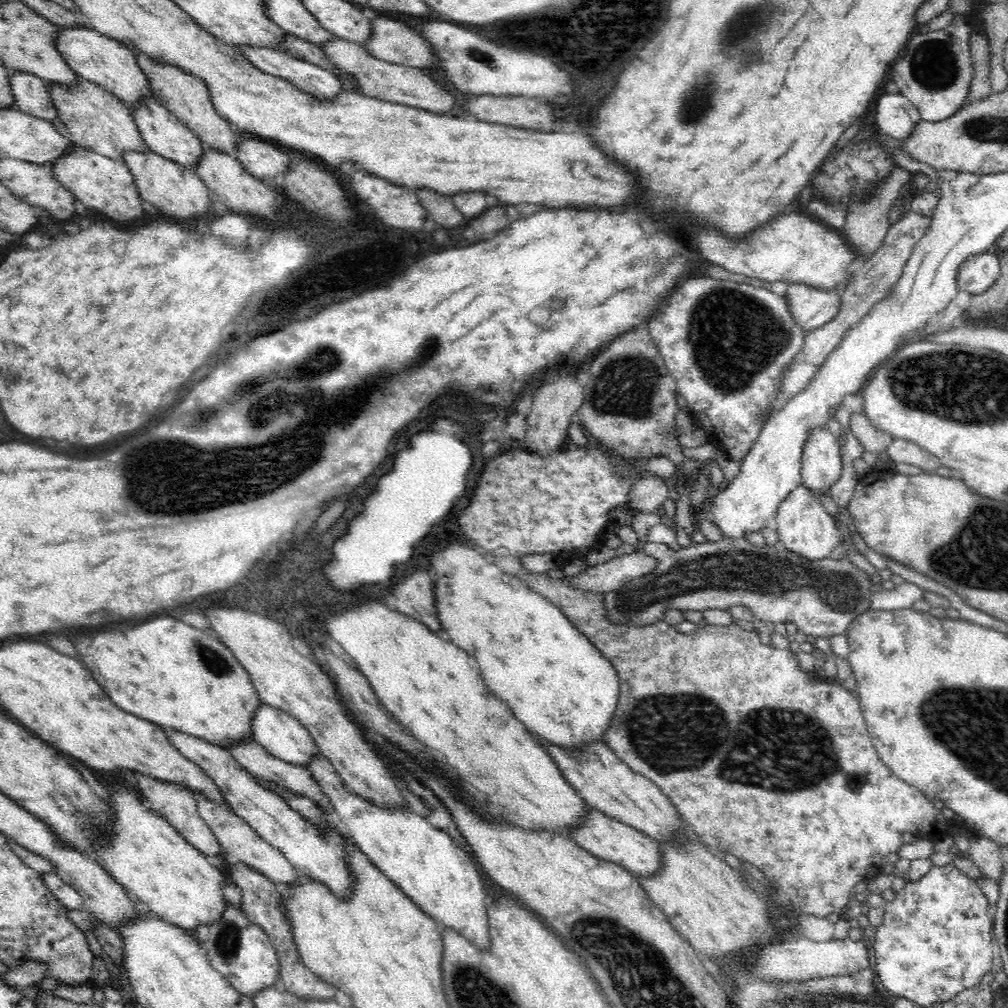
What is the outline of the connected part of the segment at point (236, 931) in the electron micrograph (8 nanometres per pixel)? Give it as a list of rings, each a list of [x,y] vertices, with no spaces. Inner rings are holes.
[[[233,905],[227,906],[220,923],[209,926],[209,938],[204,946],[212,968],[224,975],[232,987],[243,995],[254,997],[259,990],[281,985],[280,963],[272,941],[268,939],[268,933],[258,924],[252,924]]]

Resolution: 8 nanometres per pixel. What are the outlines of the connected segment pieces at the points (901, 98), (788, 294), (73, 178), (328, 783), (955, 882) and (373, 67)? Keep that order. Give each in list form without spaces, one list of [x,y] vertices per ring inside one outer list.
[[[886,92],[876,102],[878,131],[897,142],[907,139],[920,119],[918,107],[900,92]]]
[[[791,284],[784,294],[793,319],[806,331],[830,322],[838,313],[841,290],[822,290],[807,284]]]
[[[72,143],[69,151],[50,164],[55,179],[61,182],[75,196],[76,200],[80,200],[87,208],[96,210],[100,215],[108,218],[114,216],[116,220],[126,220],[126,222],[147,218],[146,212],[144,212],[144,202],[140,200],[133,174],[125,160],[122,157],[112,159],[102,156]]]
[[[320,752],[304,765],[312,772],[314,780],[327,795],[335,810],[335,820],[345,833],[360,847],[360,850],[382,871],[393,884],[396,884],[408,899],[412,900],[427,916],[433,918],[441,928],[452,928],[477,948],[492,948],[489,935],[488,908],[484,900],[486,890],[482,876],[472,863],[464,845],[455,841],[446,830],[437,829],[424,816],[416,815],[406,807],[382,808],[372,801],[352,794],[344,787],[333,764]]]
[[[953,863],[946,866],[933,865],[930,868],[930,872],[927,872],[920,880],[916,882],[910,882],[906,886],[896,893],[896,898],[892,902],[886,902],[884,908],[884,922],[882,926],[877,927],[876,936],[874,940],[874,954],[876,955],[876,967],[877,972],[882,984],[892,992],[892,994],[907,998],[910,1002],[915,1002],[920,1007],[929,1007],[932,1004],[942,1003],[946,1000],[952,1000],[956,994],[960,994],[963,990],[975,987],[982,982],[982,977],[986,972],[990,972],[993,964],[993,952],[992,952],[992,930],[994,929],[994,923],[988,916],[988,898],[984,896],[982,888],[978,886],[977,880],[968,877],[956,868]]]
[[[336,37],[327,43],[321,44],[319,48],[324,51],[326,58],[338,70],[342,70],[342,74],[348,74],[352,80],[357,82],[362,95],[379,98],[391,103],[405,104],[409,107],[421,108],[436,114],[449,114],[457,100],[447,86],[436,83],[419,68],[391,64],[376,59],[361,44]]]

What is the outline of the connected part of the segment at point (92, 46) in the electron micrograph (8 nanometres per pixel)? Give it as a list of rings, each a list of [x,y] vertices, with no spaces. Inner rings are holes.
[[[72,25],[58,28],[55,43],[64,61],[68,63],[68,67],[72,68],[78,76],[98,84],[106,92],[118,97],[124,104],[134,106],[144,97],[157,98],[151,90],[151,81],[142,72],[135,54],[120,41],[96,31],[94,27]]]

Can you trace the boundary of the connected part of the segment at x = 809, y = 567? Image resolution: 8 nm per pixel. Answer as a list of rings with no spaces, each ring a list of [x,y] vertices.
[[[724,538],[718,542],[692,544],[688,548],[676,551],[670,550],[666,544],[648,542],[643,553],[657,560],[656,568],[640,578],[629,580],[624,586],[603,596],[604,608],[612,624],[648,626],[652,622],[663,620],[664,614],[672,608],[702,612],[708,608],[726,610],[740,604],[750,609],[755,618],[771,627],[778,622],[793,622],[799,632],[804,632],[812,640],[819,636],[846,635],[850,623],[871,609],[870,576],[846,558],[830,556],[811,561],[788,551],[780,542],[773,547],[754,546],[747,540]]]

